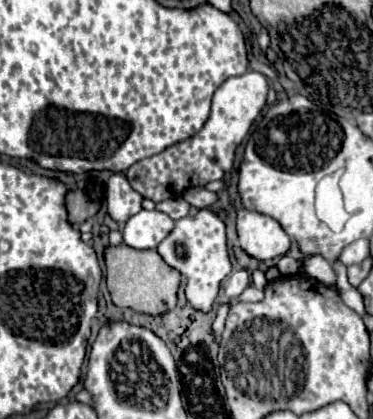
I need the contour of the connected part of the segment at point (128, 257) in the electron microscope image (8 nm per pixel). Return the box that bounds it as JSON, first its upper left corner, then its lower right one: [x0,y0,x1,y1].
[104,243,180,315]

